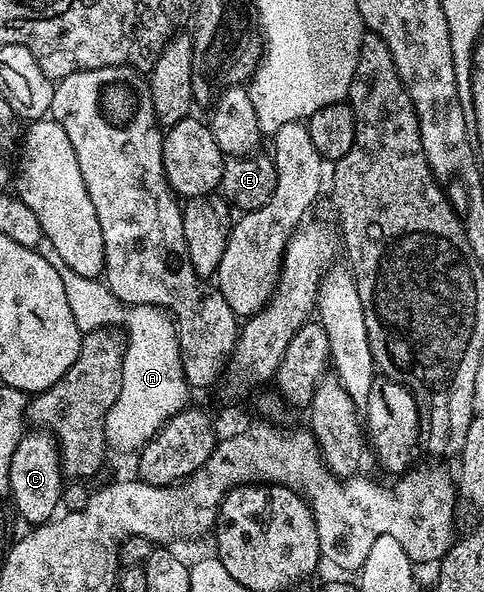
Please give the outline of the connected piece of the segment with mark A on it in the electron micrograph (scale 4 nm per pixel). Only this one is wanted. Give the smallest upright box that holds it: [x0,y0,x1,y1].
[35,238,191,430]

